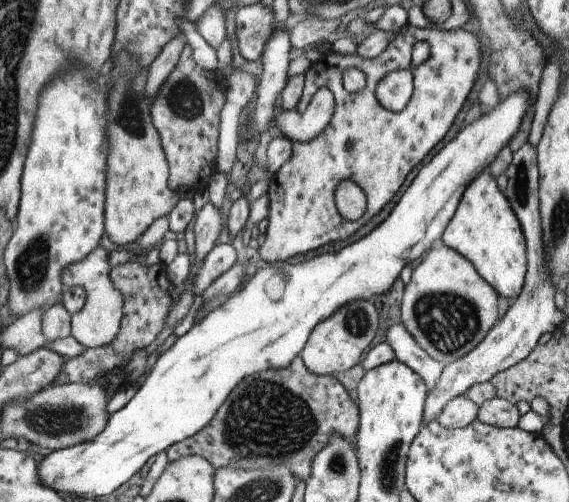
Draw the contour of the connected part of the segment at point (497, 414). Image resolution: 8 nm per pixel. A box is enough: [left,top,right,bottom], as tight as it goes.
[476,396,520,428]

